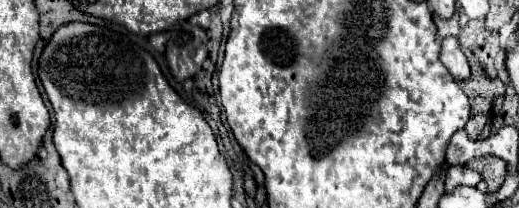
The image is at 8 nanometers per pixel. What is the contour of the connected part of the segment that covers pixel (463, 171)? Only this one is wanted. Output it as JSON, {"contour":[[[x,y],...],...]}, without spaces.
{"contour":[[[450,166],[446,174],[446,190],[452,190],[454,186],[476,186],[482,180],[482,174],[478,170],[472,170],[468,166]]]}

